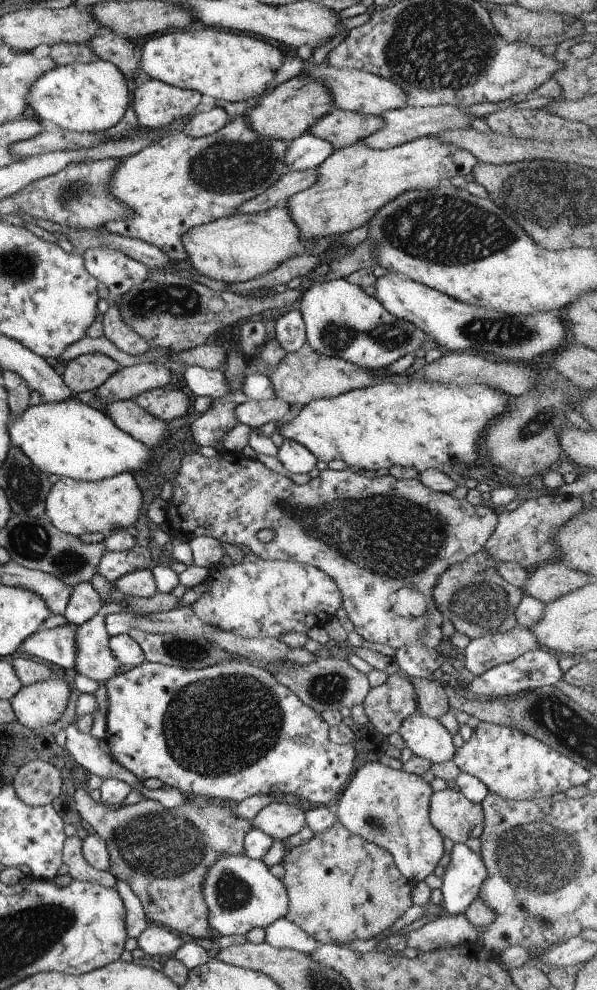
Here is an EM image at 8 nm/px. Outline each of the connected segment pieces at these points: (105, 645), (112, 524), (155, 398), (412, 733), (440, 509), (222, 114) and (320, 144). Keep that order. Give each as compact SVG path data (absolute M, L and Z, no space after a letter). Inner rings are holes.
M107 602L90 620L76 626L77 654L75 654L75 674L82 675L97 683L105 683L119 674L119 660L115 660L109 648L109 636L105 631L105 616L125 613L126 602Z
M129 472L95 481L71 480L59 476L45 494L43 514L54 529L77 538L85 533L113 532L132 526L139 518L143 504L141 488L139 478Z
M153 388L137 394L133 398L135 405L151 414L161 422L170 422L181 418L189 408L189 398L181 390L167 390L167 388Z
M418 710L401 722L397 734L414 756L431 763L447 762L455 756L449 732L437 719L421 715Z
M193 452L193 454L185 455L178 465L179 466L176 468L176 477L172 479L167 478L172 493L170 498L165 500L165 519L173 534L187 533L189 534L189 538L211 536L211 538L215 538L215 540L219 540L219 542L246 546L247 549L263 561L293 561L295 563L310 565L321 570L321 573L327 574L327 576L333 580L335 587L338 589L341 596L340 606L347 613L347 619L349 619L349 622L353 625L353 631L361 636L363 641L385 644L395 650L400 647L407 647L415 644L435 649L440 644L440 641L442 640L441 624L443 618L434 605L434 602L429 601L432 598L432 589L437 585L437 580L440 575L444 574L449 567L456 563L469 561L475 553L479 552L481 548L484 548L485 542L487 541L487 538L491 536L491 532L493 532L493 528L495 528L497 521L498 510L489 506L488 503L471 506L465 499L456 500L453 496L449 496L449 494L445 492L434 492L427 488L425 484L418 482L418 480L397 480L390 475L380 477L374 475L365 476L353 474L349 468L339 471L326 469L320 473L313 473L312 479L310 479L307 484L297 486L287 475L282 475L281 473L276 474L269 470L269 468L265 468L265 466L256 459L251 460L245 458L240 452L216 452L216 454L210 458L203 457L200 452ZM262 529L269 529L274 533L274 537L267 543L259 542L255 537L257 531ZM402 586L417 590L429 601L428 610L425 615L419 616L417 619L402 618L391 611L391 606L389 606L389 602L387 602L387 596L389 596L389 592L396 592L397 590L400 590Z
M218 103L211 110L203 110L194 114L180 131L189 138L211 135L226 126L228 123L226 113L226 106Z
M304 133L287 144L284 163L290 171L319 168L334 150L329 142Z

